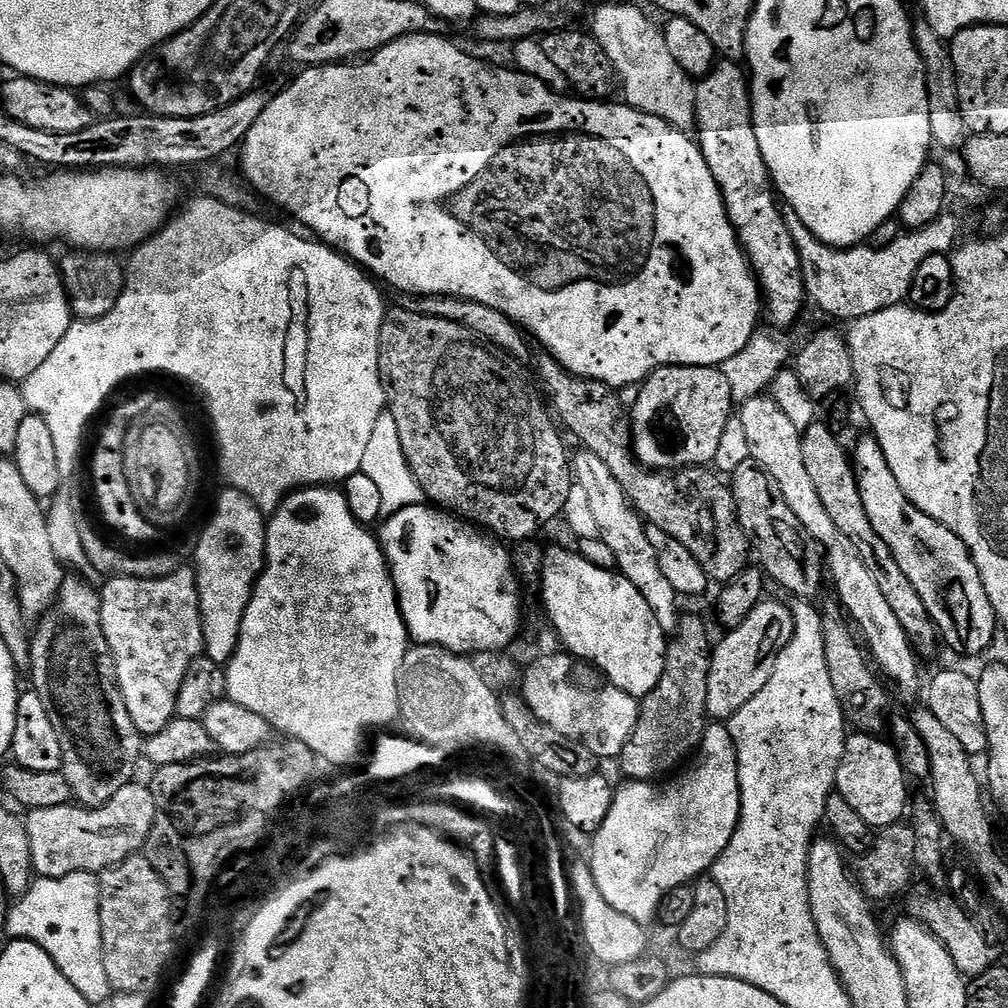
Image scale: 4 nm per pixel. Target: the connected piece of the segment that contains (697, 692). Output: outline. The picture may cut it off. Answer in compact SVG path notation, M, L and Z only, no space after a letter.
M685 613L667 650L662 678L650 694L644 696L640 703L638 726L631 735L630 742L623 747L623 754L618 757L625 777L628 780L655 781L670 771L682 758L691 751L699 749L704 740L708 725L706 693L709 685L709 668L712 665L712 644L708 642L708 630L705 622L694 614Z

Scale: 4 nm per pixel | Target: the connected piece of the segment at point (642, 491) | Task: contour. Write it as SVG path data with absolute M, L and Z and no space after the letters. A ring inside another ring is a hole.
M540 354L537 358L536 372L540 375L539 383L555 419L565 429L568 427L584 443L581 445L587 451L598 454L598 458L606 462L610 474L618 478L618 486L622 486L632 507L648 524L666 530L670 538L678 538L678 542L690 550L701 563L709 581L730 581L749 567L750 541L740 525L732 489L725 481L723 484L719 480L721 477L711 467L697 466L676 471L645 468L634 459L630 416L613 389L597 380L572 375L547 354Z

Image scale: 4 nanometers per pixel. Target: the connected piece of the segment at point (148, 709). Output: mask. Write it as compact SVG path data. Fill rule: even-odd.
M181 566L168 576L114 576L105 584L108 585L99 589L102 630L106 634L106 642L110 642L118 686L122 690L126 710L130 710L130 718L134 718L134 726L140 731L141 737L149 738L174 719L182 682L192 663L205 655L196 573L191 567Z

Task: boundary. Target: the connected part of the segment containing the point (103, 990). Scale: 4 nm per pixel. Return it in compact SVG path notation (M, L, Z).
M91 872L66 874L66 878L33 879L28 891L9 907L8 915L3 921L4 928L12 940L29 940L46 950L54 958L54 966L66 974L70 986L88 1000L89 1005L102 1006L109 1003L113 995L110 982L106 978L106 962L102 954L102 922L100 921L100 885Z

